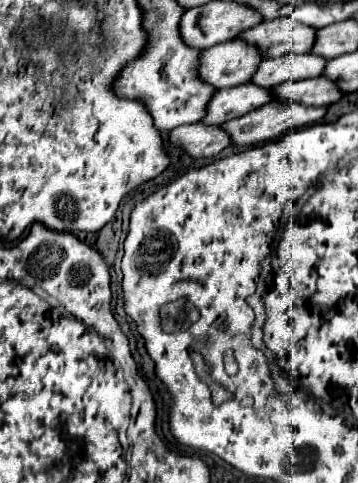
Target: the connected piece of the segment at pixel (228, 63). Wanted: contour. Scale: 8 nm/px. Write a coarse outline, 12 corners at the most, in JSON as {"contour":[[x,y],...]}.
{"contour":[[243,38],[203,50],[199,74],[219,90],[251,82],[265,56]]}

